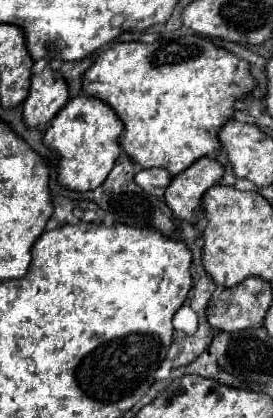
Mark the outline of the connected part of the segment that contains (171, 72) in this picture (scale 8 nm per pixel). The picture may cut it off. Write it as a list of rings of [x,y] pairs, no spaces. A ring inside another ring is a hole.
[[[188,34],[188,36],[180,36],[180,44],[178,44],[178,40],[156,40],[156,42],[152,42],[152,44],[146,44],[146,42],[118,42],[118,44],[112,44],[112,46],[106,48],[106,50],[96,58],[96,62],[86,70],[82,90],[84,90],[86,94],[90,94],[92,98],[100,98],[100,100],[104,100],[106,104],[110,104],[110,106],[114,108],[114,112],[118,114],[118,118],[124,122],[122,150],[124,150],[136,164],[140,164],[140,166],[144,166],[144,168],[160,166],[160,168],[168,170],[172,176],[178,176],[178,174],[184,172],[190,164],[194,164],[198,158],[208,156],[208,154],[212,154],[212,152],[216,152],[216,150],[222,148],[218,134],[220,134],[222,126],[224,126],[228,120],[234,118],[234,112],[236,112],[234,102],[236,102],[238,98],[244,98],[246,94],[250,94],[254,86],[256,86],[256,80],[252,78],[250,66],[248,66],[246,60],[234,56],[234,54],[228,52],[226,48],[220,48],[220,46],[212,44],[212,42],[210,42],[208,38],[204,38],[204,36]]]

